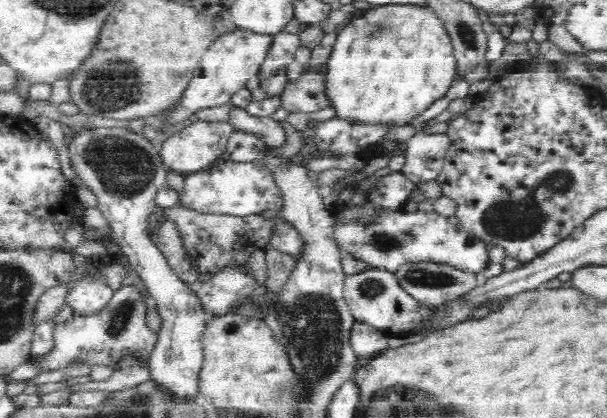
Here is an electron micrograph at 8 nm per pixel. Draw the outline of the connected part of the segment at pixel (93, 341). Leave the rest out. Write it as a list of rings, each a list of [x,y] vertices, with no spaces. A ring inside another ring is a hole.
[[[121,286],[114,292],[114,300],[98,316],[73,315],[64,323],[54,324],[51,337],[54,341],[54,352],[38,361],[42,370],[63,367],[64,365],[84,362],[105,364],[113,369],[130,365],[143,365],[157,344],[157,335],[152,334],[146,326],[146,306],[140,294],[140,288]]]

